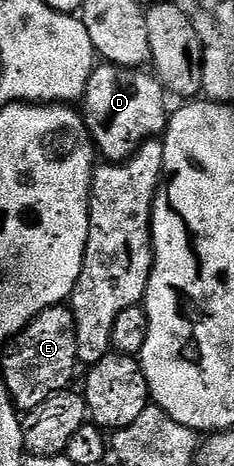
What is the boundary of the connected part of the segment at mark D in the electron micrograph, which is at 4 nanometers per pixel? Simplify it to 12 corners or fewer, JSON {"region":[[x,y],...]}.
{"region":[[95,66],[80,100],[107,164],[161,136],[158,80]]}

